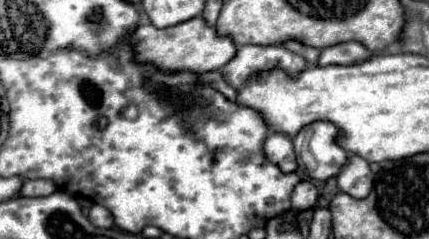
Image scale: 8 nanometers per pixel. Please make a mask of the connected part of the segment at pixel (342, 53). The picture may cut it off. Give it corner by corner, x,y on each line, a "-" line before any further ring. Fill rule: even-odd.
345,42
345,44
335,44
327,46
321,50
317,66
331,66
331,64
351,64
351,62
361,62
363,58
369,58
371,52
361,46
359,42

